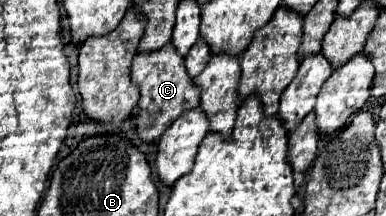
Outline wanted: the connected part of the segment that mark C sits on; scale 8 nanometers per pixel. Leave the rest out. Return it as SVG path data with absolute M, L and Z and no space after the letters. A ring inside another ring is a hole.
M168 42L154 52L138 52L132 60L132 80L140 86L140 102L136 112L136 128L142 140L158 140L162 132L188 108L200 104L200 90L184 68L184 58Z

